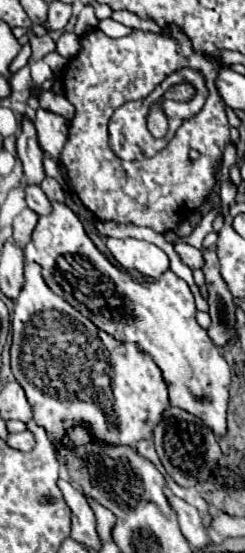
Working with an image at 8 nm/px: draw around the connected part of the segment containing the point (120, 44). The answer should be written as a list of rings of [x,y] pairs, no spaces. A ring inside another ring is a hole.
[[[165,28],[163,36],[151,34],[151,32],[141,32],[135,30],[127,38],[109,38],[101,30],[91,30],[91,36],[85,34],[85,40],[81,40],[81,50],[79,54],[69,62],[67,72],[63,76],[63,92],[65,98],[75,106],[75,118],[69,122],[69,140],[61,152],[59,162],[65,166],[71,188],[77,192],[79,200],[99,218],[99,220],[113,220],[121,224],[135,224],[135,226],[147,226],[159,234],[169,232],[177,228],[179,222],[183,222],[189,212],[199,208],[205,202],[205,196],[211,192],[215,184],[215,164],[223,158],[225,144],[229,142],[229,120],[225,114],[225,104],[217,100],[217,88],[213,84],[217,76],[217,68],[221,68],[219,62],[207,60],[200,52],[193,52],[189,38],[181,34],[177,28]],[[181,68],[193,68],[203,74],[209,96],[205,106],[201,108],[199,114],[193,118],[187,118],[175,132],[173,140],[159,150],[151,158],[143,160],[121,160],[115,156],[115,152],[109,148],[109,136],[107,136],[107,122],[113,116],[117,108],[121,108],[129,100],[139,100],[149,96],[157,84],[161,84],[167,76]],[[197,150],[201,156],[199,160],[189,158],[189,152]]]

